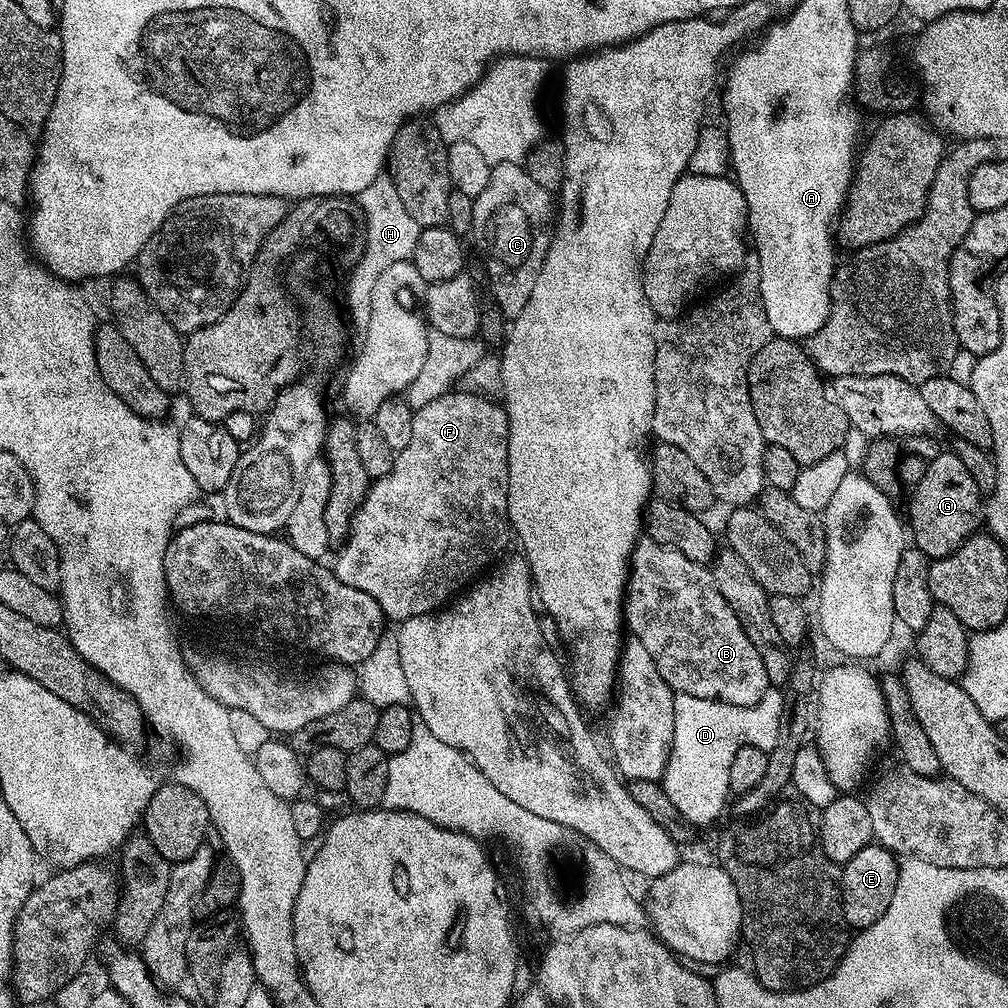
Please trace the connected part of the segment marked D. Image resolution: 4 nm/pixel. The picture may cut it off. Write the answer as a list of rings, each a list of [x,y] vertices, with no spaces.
[[[772,686],[758,703],[750,706],[734,706],[721,700],[694,698],[690,694],[674,695],[674,742],[670,750],[670,758],[666,762],[666,770],[662,783],[666,798],[682,814],[682,818],[693,826],[710,824],[718,816],[726,812],[730,800],[728,783],[730,782],[730,762],[742,746],[754,746],[764,752],[769,752],[778,739],[778,726],[782,722],[784,709],[784,692],[779,687]]]

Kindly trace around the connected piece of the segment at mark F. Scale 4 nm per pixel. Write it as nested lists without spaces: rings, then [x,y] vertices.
[[[453,390],[448,395],[436,398],[434,402],[428,402],[426,406],[413,411],[414,434],[410,434],[410,446],[406,446],[400,452],[395,453],[391,476],[384,476],[381,480],[371,481],[368,493],[360,503],[356,515],[352,517],[348,539],[339,545],[340,553],[336,556],[336,564],[334,563],[336,577],[342,582],[346,582],[346,586],[350,586],[354,590],[362,590],[362,594],[370,594],[370,598],[374,598],[374,602],[378,602],[378,606],[384,611],[385,617],[389,621],[403,622],[411,616],[421,616],[427,612],[435,612],[441,606],[447,605],[461,591],[459,588],[463,584],[465,586],[471,585],[505,551],[503,548],[508,544],[508,536],[510,540],[507,411],[495,399],[489,398],[479,391],[477,393],[460,391]]]

